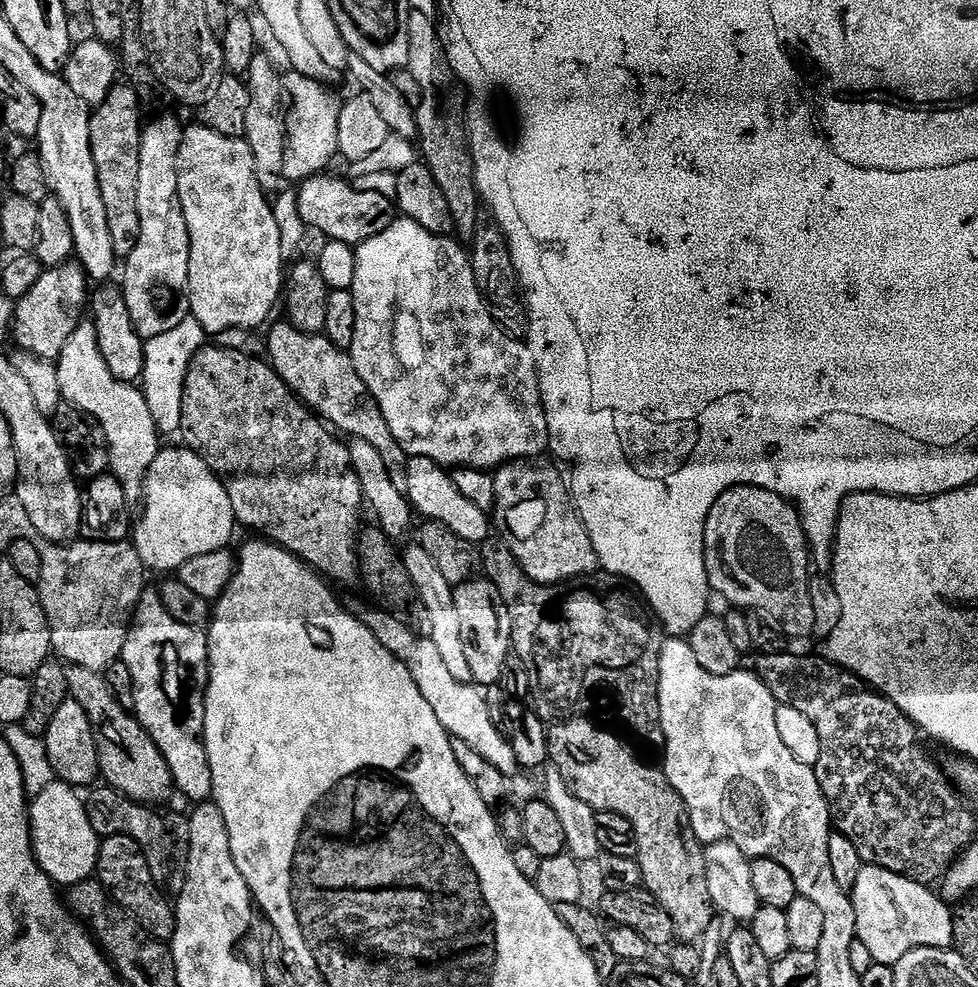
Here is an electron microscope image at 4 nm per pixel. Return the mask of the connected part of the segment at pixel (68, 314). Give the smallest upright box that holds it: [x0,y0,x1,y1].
[12,259,90,361]

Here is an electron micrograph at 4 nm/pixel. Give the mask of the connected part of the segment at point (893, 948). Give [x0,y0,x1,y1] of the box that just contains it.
[850,864,954,965]

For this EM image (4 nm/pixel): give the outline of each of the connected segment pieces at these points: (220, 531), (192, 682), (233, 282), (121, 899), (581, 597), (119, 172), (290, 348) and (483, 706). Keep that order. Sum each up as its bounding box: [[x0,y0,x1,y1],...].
[[134,446,238,574],[122,590,214,802],[178,126,286,334],[95,836,176,941],[479,535,666,741],[90,82,142,258],[267,322,368,421],[354,604,521,777]]

